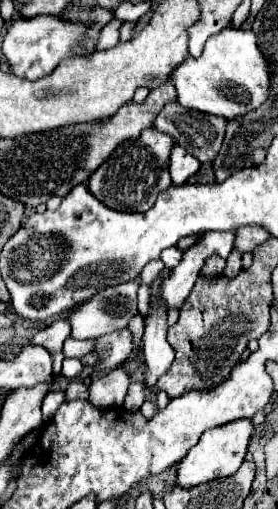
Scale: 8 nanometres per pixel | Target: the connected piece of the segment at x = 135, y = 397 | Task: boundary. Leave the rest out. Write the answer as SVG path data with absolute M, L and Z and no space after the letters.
M132 382L128 386L128 394L124 398L124 408L130 410L130 412L134 412L134 410L138 412L142 402L144 402L144 384L142 382Z

